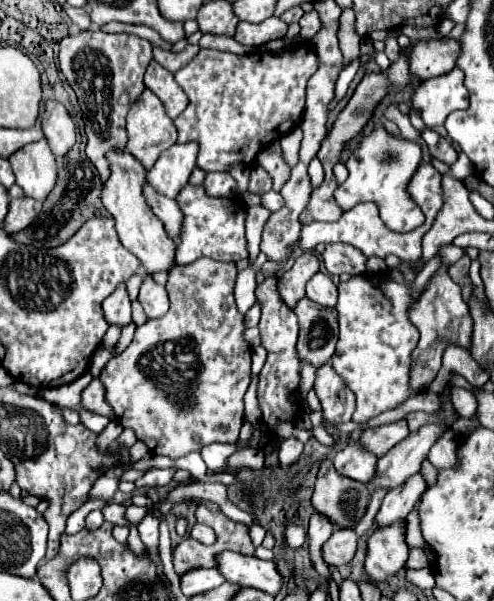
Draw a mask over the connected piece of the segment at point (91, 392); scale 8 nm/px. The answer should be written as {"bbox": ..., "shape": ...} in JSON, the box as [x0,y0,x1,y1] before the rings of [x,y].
{"bbox":[82,379,116,419],"shape":[[[92,379],[92,383],[82,391],[82,407],[90,413],[98,413],[108,419],[116,417],[114,409],[106,403],[106,391],[104,391],[104,385],[100,383],[100,379]]]}

